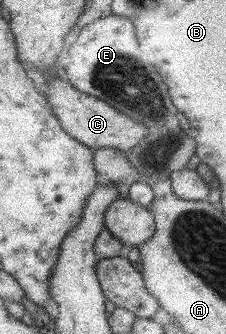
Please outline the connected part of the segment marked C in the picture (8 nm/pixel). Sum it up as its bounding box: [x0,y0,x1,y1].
[43,77,151,151]

